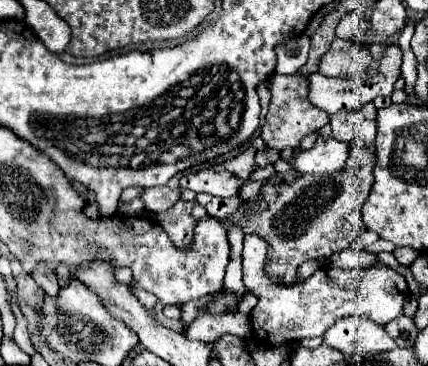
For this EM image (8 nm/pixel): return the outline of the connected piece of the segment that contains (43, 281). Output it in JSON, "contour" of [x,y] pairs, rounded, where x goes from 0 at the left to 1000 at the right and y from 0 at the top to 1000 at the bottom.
{"contour":[[[93,721],[93,727],[84,732],[79,765],[89,770],[89,781],[93,781],[107,803],[117,803],[117,809],[136,809],[136,792],[140,792],[136,765],[131,765],[126,749],[107,749],[107,727],[103,727],[103,721]]]}

